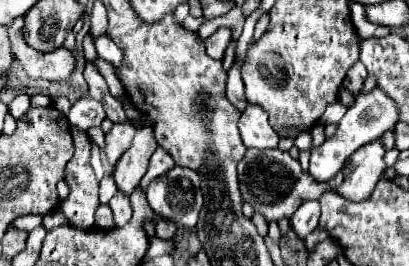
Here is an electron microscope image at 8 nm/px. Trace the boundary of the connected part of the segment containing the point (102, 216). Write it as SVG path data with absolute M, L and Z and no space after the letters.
M100 205L96 209L96 227L108 227L108 229L114 227L114 215L110 205Z

